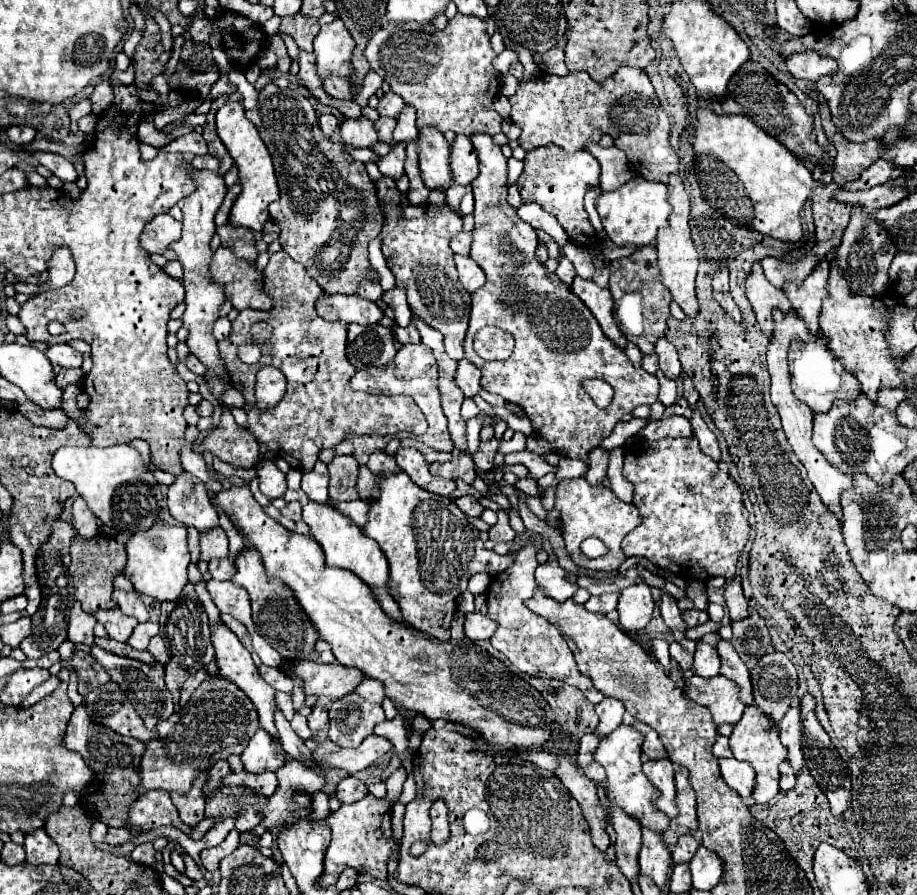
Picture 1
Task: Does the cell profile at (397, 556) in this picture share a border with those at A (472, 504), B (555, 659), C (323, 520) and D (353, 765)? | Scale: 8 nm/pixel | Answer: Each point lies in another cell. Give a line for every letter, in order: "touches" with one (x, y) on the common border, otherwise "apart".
A: touches (459, 508)
B: touches (506, 568)
C: touches (381, 552)
D: apart

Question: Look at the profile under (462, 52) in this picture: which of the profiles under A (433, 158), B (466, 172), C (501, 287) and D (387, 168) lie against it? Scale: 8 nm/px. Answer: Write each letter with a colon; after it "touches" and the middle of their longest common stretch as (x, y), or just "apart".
A: touches (434, 127)
B: touches (463, 134)
C: touches (481, 131)
D: apart

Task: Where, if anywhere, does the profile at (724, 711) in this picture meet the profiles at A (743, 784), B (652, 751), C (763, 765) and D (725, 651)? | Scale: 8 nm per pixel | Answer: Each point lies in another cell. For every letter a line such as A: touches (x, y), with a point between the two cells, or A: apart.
A: apart
B: apart
C: touches (740, 718)
D: touches (736, 685)

